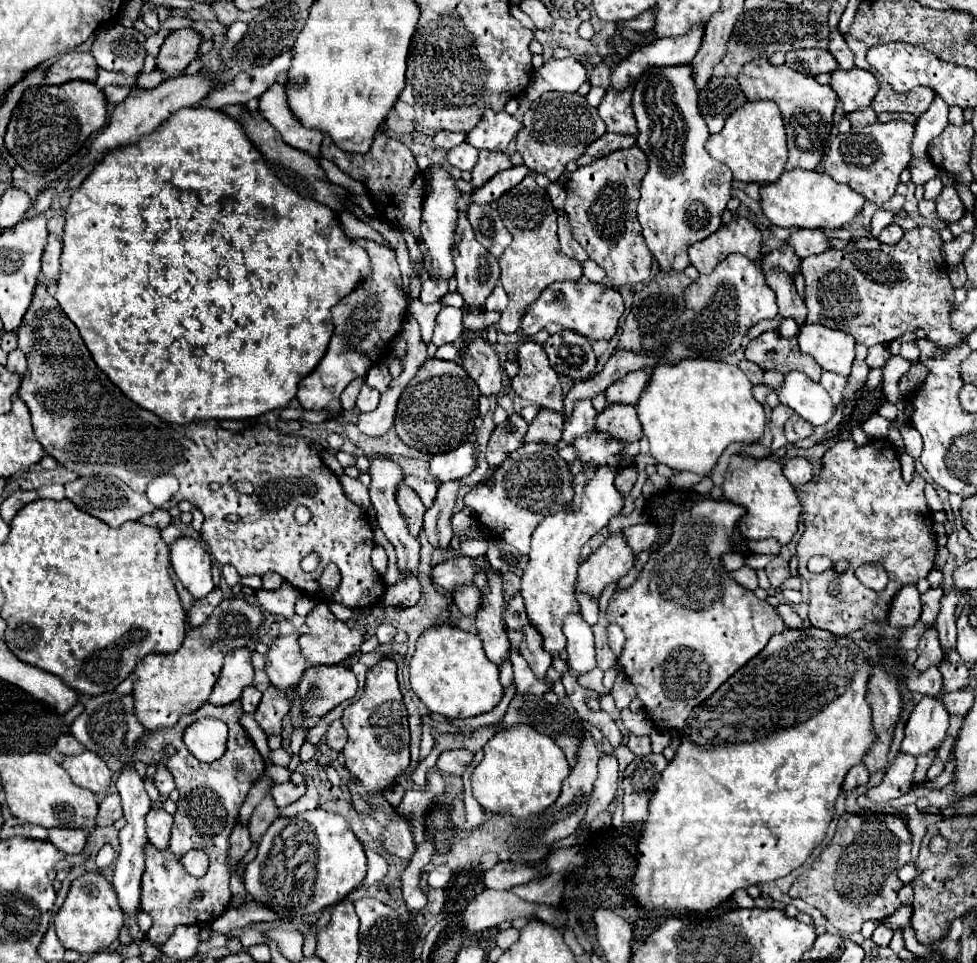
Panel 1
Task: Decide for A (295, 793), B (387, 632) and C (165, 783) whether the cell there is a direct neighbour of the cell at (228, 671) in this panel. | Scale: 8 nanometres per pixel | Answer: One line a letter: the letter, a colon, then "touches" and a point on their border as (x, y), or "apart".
A: apart
B: apart
C: apart

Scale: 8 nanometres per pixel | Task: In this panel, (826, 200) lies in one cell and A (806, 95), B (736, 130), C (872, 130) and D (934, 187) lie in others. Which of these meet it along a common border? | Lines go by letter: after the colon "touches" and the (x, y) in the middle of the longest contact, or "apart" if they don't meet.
A: touches (802, 168)
B: touches (774, 180)
C: touches (843, 184)
D: apart

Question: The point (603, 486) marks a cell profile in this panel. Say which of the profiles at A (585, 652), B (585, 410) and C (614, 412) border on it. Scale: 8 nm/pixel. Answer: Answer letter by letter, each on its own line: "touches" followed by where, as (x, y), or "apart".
A: touches (563, 627)
B: touches (582, 435)
C: touches (610, 437)

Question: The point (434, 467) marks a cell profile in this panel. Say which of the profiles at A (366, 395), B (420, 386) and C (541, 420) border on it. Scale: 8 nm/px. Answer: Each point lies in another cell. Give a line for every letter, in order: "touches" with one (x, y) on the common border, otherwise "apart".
A: apart
B: touches (451, 450)
C: apart

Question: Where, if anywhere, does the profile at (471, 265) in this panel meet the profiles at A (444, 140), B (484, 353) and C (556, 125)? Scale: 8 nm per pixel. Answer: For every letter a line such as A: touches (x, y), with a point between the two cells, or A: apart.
A: apart
B: apart
C: apart

